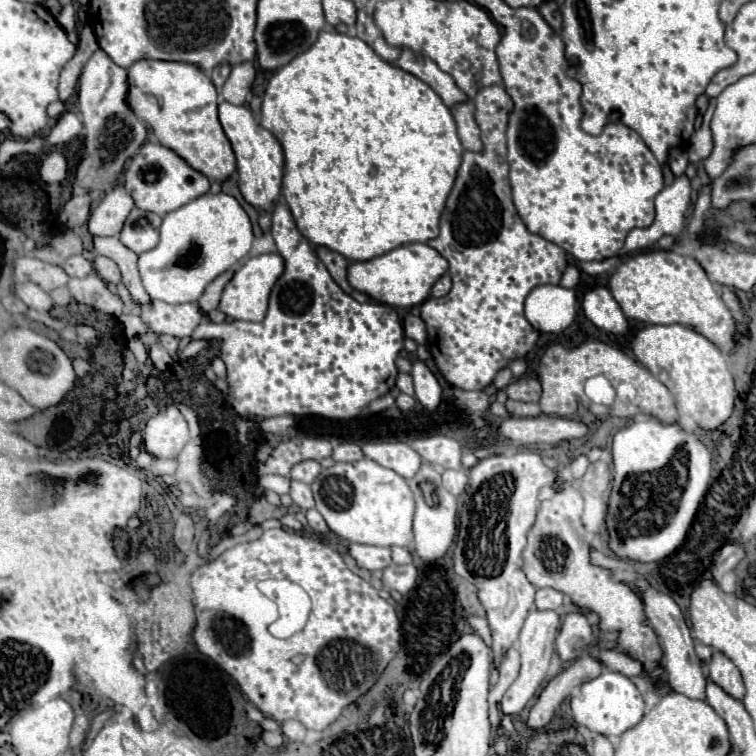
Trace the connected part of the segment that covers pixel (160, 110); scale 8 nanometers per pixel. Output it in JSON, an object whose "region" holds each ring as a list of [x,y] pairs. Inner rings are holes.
{"region":[[[142,59],[128,69],[128,85],[130,107],[152,127],[164,147],[176,151],[208,179],[224,181],[234,173],[234,151],[218,121],[218,91],[198,65]]]}

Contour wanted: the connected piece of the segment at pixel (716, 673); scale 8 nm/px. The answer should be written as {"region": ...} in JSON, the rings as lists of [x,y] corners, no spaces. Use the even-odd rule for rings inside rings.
{"region":[[[722,653],[712,655],[708,663],[708,679],[712,683],[718,683],[718,687],[722,687],[728,695],[734,695],[734,699],[744,699],[746,695],[744,681],[738,667]]]}

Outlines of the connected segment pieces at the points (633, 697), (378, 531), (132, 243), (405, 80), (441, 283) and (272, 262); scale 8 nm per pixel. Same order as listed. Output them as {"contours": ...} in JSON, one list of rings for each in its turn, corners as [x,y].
{"contours":[[[[604,671],[600,677],[580,687],[580,693],[570,701],[570,707],[576,723],[588,727],[594,733],[612,737],[612,735],[622,735],[626,729],[634,727],[642,719],[646,705],[640,691],[628,677],[618,675],[616,671]]],[[[360,459],[354,463],[334,463],[324,469],[312,483],[316,509],[322,513],[330,531],[350,543],[366,543],[380,547],[410,547],[414,497],[408,481],[386,469],[372,459]]],[[[134,209],[120,233],[120,241],[136,255],[140,255],[158,243],[160,223],[162,223],[162,217]]],[[[322,31],[316,43],[304,51],[302,55],[294,57],[288,65],[278,69],[266,83],[266,91],[262,97],[262,119],[260,125],[268,129],[282,145],[286,169],[282,181],[282,195],[294,215],[298,231],[316,247],[326,247],[344,255],[348,261],[368,261],[378,255],[384,255],[400,245],[416,243],[416,241],[430,241],[438,235],[438,221],[444,211],[446,197],[454,185],[464,147],[456,133],[456,123],[450,109],[442,103],[442,99],[418,77],[402,71],[400,67],[390,65],[388,61],[380,59],[362,39],[350,37],[336,31]]],[[[444,275],[432,287],[432,297],[444,297],[450,289],[452,289],[452,279],[450,279],[450,275]]],[[[262,253],[256,257],[248,257],[232,275],[230,283],[222,291],[220,299],[220,311],[226,313],[232,319],[244,319],[244,321],[262,321],[268,309],[268,297],[276,283],[276,279],[284,271],[284,259],[278,253]]]]}

